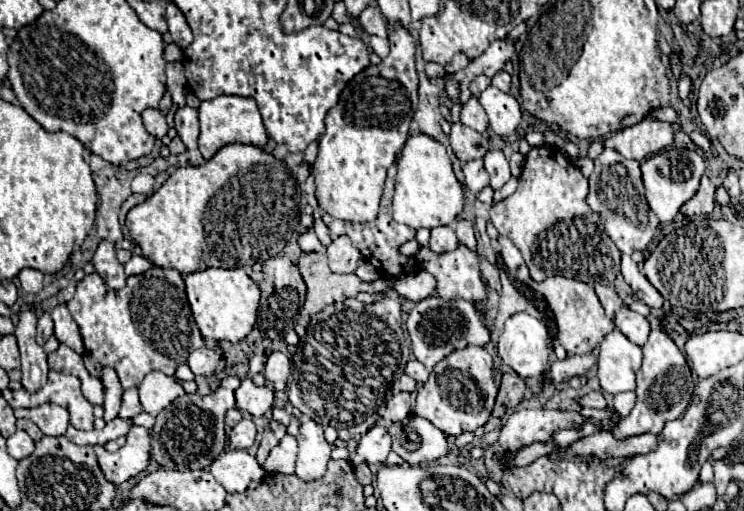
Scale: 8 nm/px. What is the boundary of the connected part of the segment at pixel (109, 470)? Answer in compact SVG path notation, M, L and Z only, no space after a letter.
M132 427L128 431L126 445L120 447L116 453L108 453L100 445L96 445L94 451L98 455L98 463L100 463L104 477L110 483L120 485L120 483L128 481L130 477L136 477L138 473L142 473L148 467L150 435L144 427Z

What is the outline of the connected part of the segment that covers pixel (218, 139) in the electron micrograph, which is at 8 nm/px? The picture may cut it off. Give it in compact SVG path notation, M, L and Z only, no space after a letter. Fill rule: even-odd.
M220 95L210 101L202 101L200 107L200 137L198 147L204 159L210 159L216 155L216 151L228 143L250 143L264 147L268 133L264 129L260 111L256 107L256 101L252 97L236 97L236 95Z

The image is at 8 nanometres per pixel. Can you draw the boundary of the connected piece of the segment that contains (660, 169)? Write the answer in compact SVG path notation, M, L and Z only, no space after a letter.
M668 149L662 153L652 155L642 163L642 179L644 179L644 195L650 205L650 209L656 213L656 217L662 223L672 223L672 219L678 215L680 207L694 197L700 177L704 173L706 165L702 155L690 149Z

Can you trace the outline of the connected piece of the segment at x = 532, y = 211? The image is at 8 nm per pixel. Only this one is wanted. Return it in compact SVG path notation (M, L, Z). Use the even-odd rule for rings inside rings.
M534 147L526 155L526 163L522 169L522 175L518 179L518 189L504 199L504 203L496 203L490 209L490 221L498 229L500 235L508 235L514 245L520 249L528 269L530 277L540 283L552 275L572 277L578 281L584 281L588 285L612 285L616 275L620 273L620 253L608 233L604 231L604 225L592 209L588 209L586 203L588 197L588 179L580 173L580 169L570 163L560 149L554 147Z

